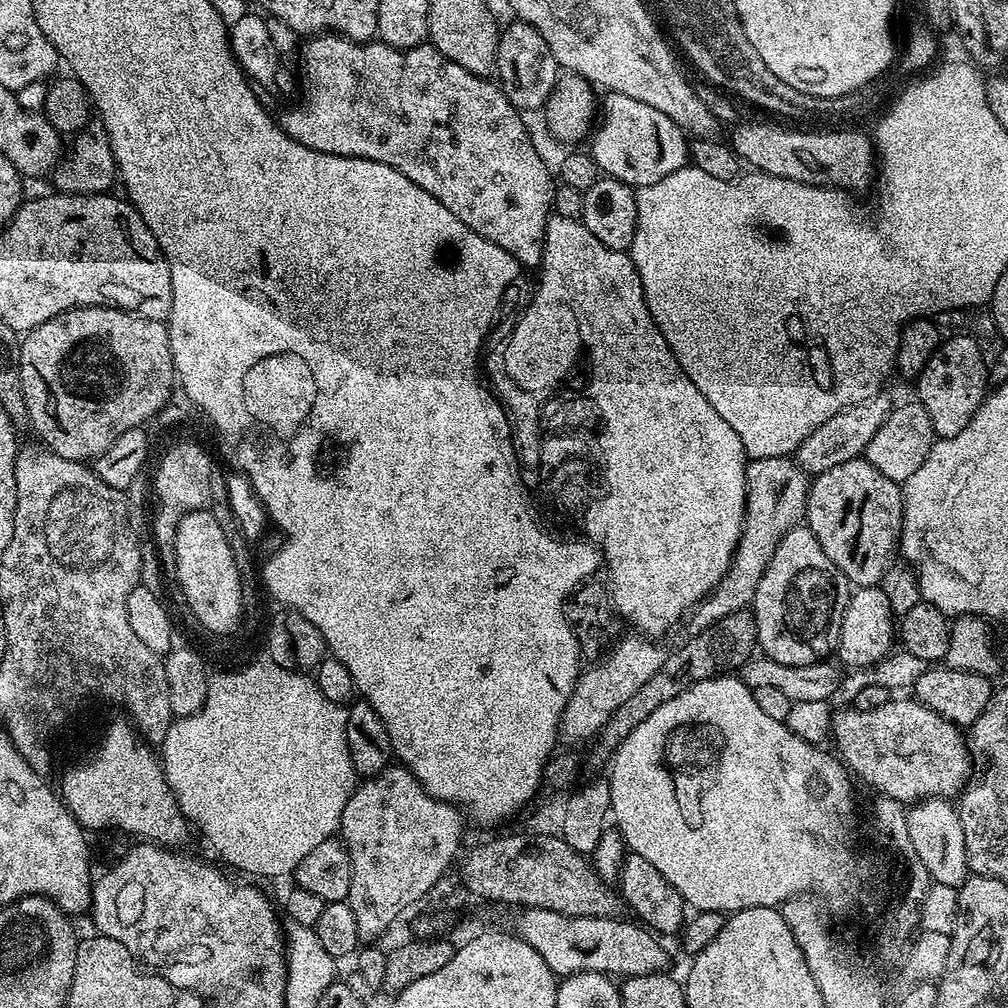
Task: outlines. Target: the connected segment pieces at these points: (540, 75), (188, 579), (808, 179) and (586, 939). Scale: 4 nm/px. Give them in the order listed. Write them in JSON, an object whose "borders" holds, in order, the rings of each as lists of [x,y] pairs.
{"borders":[[[[517,20],[511,23],[508,28],[506,26],[501,31],[496,55],[496,76],[507,100],[517,108],[517,111],[527,112],[526,110],[536,109],[539,111],[556,87],[558,65],[550,46],[546,45],[545,38],[538,30],[528,23]]],[[[211,511],[191,512],[182,518],[176,535],[175,576],[184,576],[184,585],[181,586],[183,603],[192,600],[195,616],[200,616],[210,630],[222,630],[232,619],[236,591],[230,556],[230,544]]],[[[744,122],[737,123],[731,130],[732,140],[730,139],[730,147],[737,156],[740,157],[741,161],[745,165],[751,166],[757,172],[765,172],[771,176],[777,176],[778,178],[786,178],[787,180],[793,180],[794,182],[802,182],[803,184],[814,184],[817,186],[831,186],[837,190],[853,190],[852,188],[864,188],[868,183],[873,183],[874,173],[878,168],[878,156],[874,151],[874,144],[871,139],[868,140],[860,132],[803,132],[803,127],[800,126],[788,126],[792,128],[783,128],[783,123],[774,122],[778,124],[744,124]]],[[[544,908],[527,909],[519,916],[521,918],[516,929],[517,936],[533,946],[552,972],[559,977],[578,972],[602,972],[604,975],[627,978],[645,976],[667,969],[668,954],[659,942],[661,939],[635,921],[626,922],[627,919],[619,917],[606,919],[605,916],[568,916],[558,914],[556,911],[546,911]]]]}

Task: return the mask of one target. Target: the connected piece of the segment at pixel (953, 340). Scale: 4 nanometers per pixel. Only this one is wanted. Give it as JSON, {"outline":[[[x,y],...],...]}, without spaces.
{"outline":[[[952,336],[943,341],[940,347],[926,362],[915,381],[918,403],[926,406],[926,414],[930,414],[930,422],[934,426],[937,437],[949,440],[962,430],[971,420],[976,418],[976,411],[984,403],[989,391],[989,361],[984,361],[984,352],[980,344],[972,336]]]}

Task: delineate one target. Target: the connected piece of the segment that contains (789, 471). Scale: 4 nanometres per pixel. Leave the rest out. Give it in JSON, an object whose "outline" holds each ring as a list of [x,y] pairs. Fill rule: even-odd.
{"outline":[[[787,456],[758,458],[749,460],[746,470],[747,502],[744,505],[744,526],[736,544],[732,565],[690,616],[693,629],[700,631],[709,628],[714,622],[748,608],[756,596],[758,582],[765,574],[774,551],[781,544],[781,539],[790,529],[797,527],[807,515],[809,473],[795,459]]]}

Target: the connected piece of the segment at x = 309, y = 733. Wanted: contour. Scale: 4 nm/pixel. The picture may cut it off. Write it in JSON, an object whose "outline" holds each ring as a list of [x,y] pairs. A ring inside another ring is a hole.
{"outline":[[[260,658],[255,662],[245,663],[244,669],[238,673],[213,675],[208,682],[206,702],[202,710],[198,710],[198,714],[193,716],[173,719],[162,745],[164,777],[168,780],[170,790],[185,820],[189,825],[194,826],[195,831],[197,828],[208,839],[209,846],[225,860],[223,863],[229,869],[237,868],[248,876],[286,876],[288,878],[293,875],[298,864],[306,858],[306,854],[310,854],[320,843],[333,839],[339,833],[342,810],[346,810],[346,802],[350,802],[356,790],[358,777],[350,762],[350,750],[346,738],[347,717],[348,708],[343,704],[330,702],[330,698],[322,695],[322,690],[318,690],[315,679],[311,675],[291,672],[278,666],[273,660]]]}

